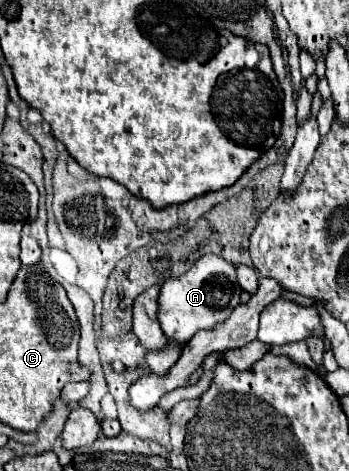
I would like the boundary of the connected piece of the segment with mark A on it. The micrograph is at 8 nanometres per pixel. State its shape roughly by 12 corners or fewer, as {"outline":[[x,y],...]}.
{"outline":[[204,255],[162,283],[158,319],[188,343],[240,303],[236,265]]}

